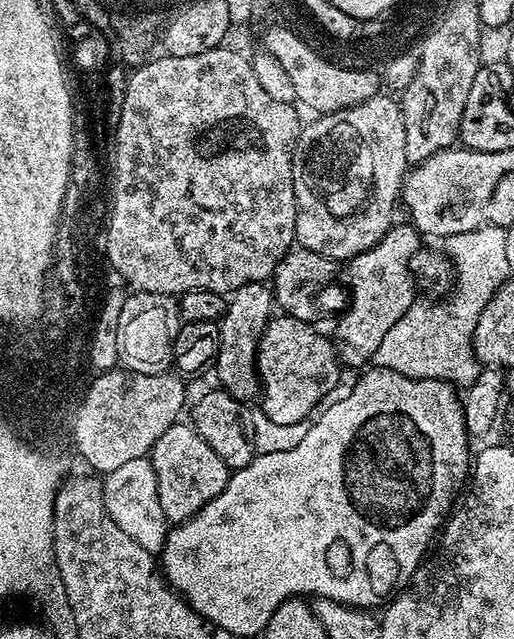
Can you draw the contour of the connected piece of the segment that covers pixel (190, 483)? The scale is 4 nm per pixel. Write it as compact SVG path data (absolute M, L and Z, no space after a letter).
M175 424L166 429L153 444L150 461L158 476L158 500L162 504L164 517L169 523L179 524L192 518L210 500L214 500L222 488L226 488L230 471L218 457L218 452L198 436L191 424Z

